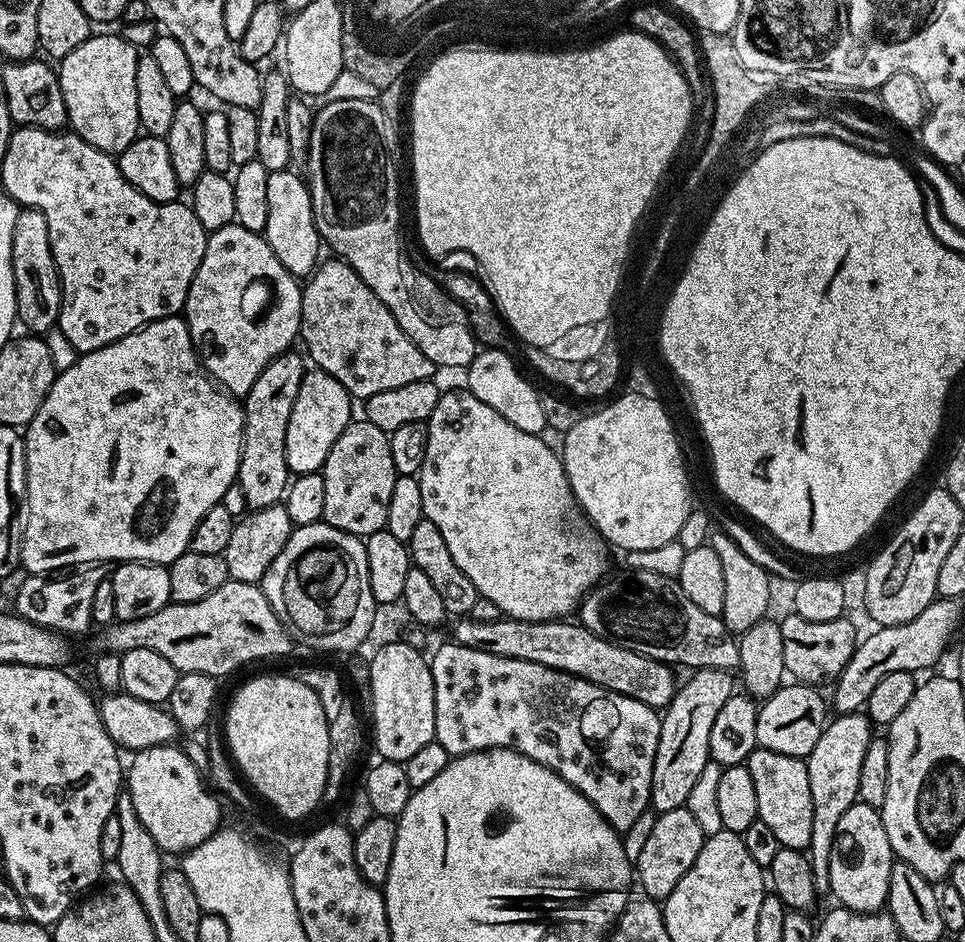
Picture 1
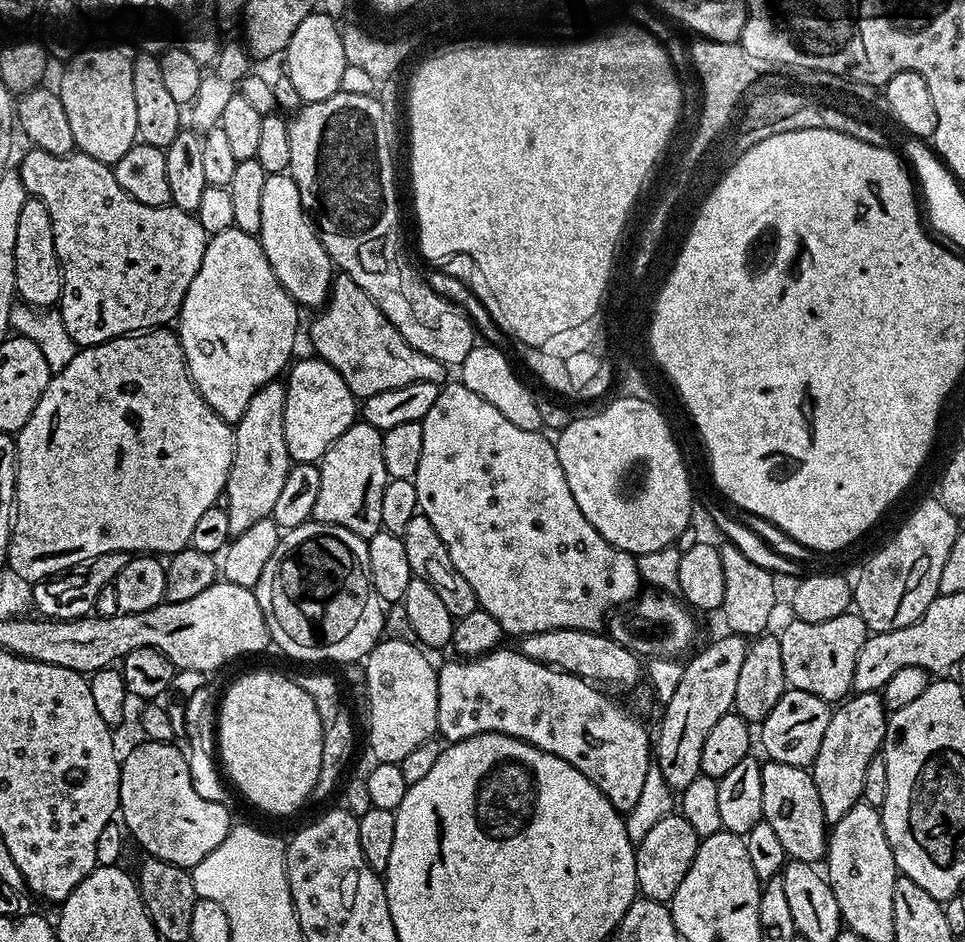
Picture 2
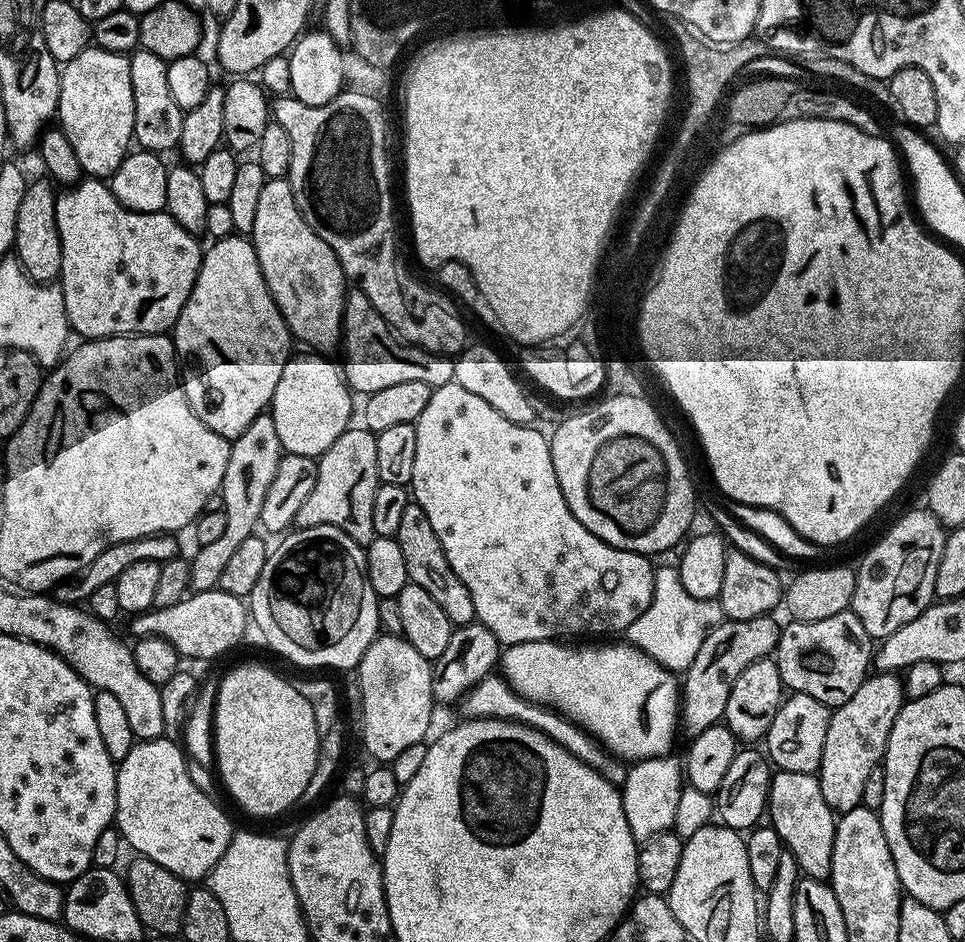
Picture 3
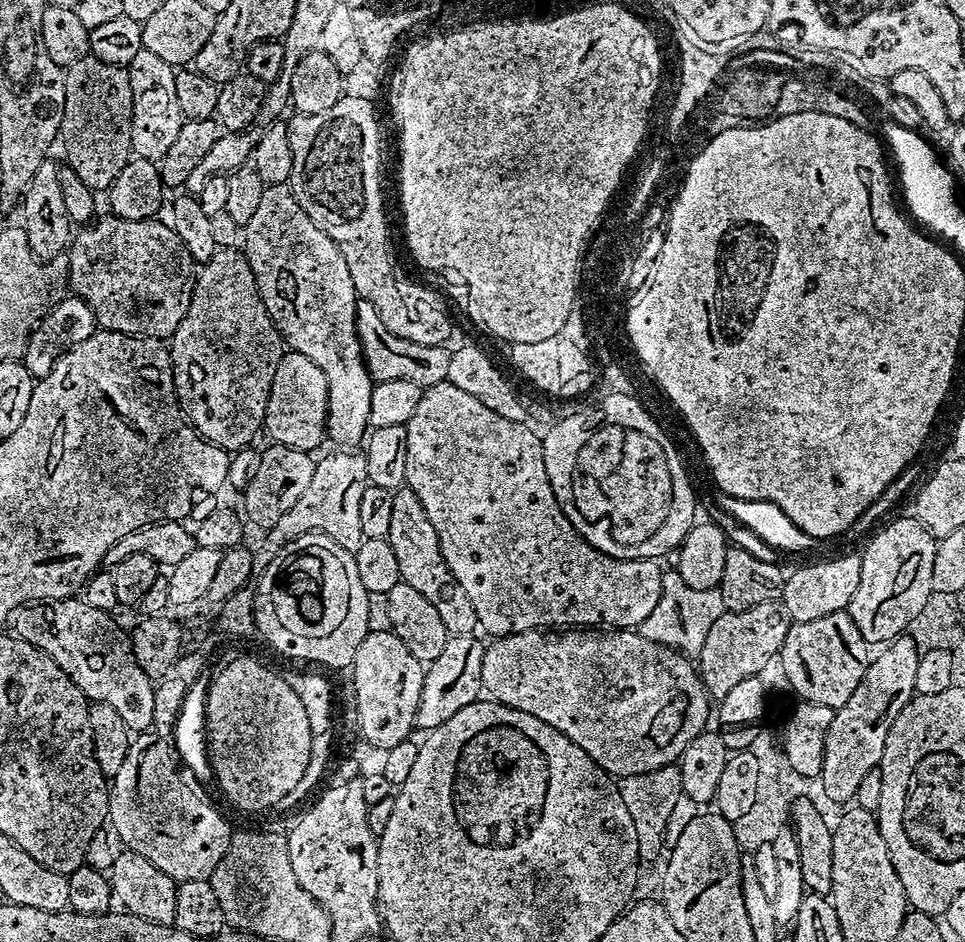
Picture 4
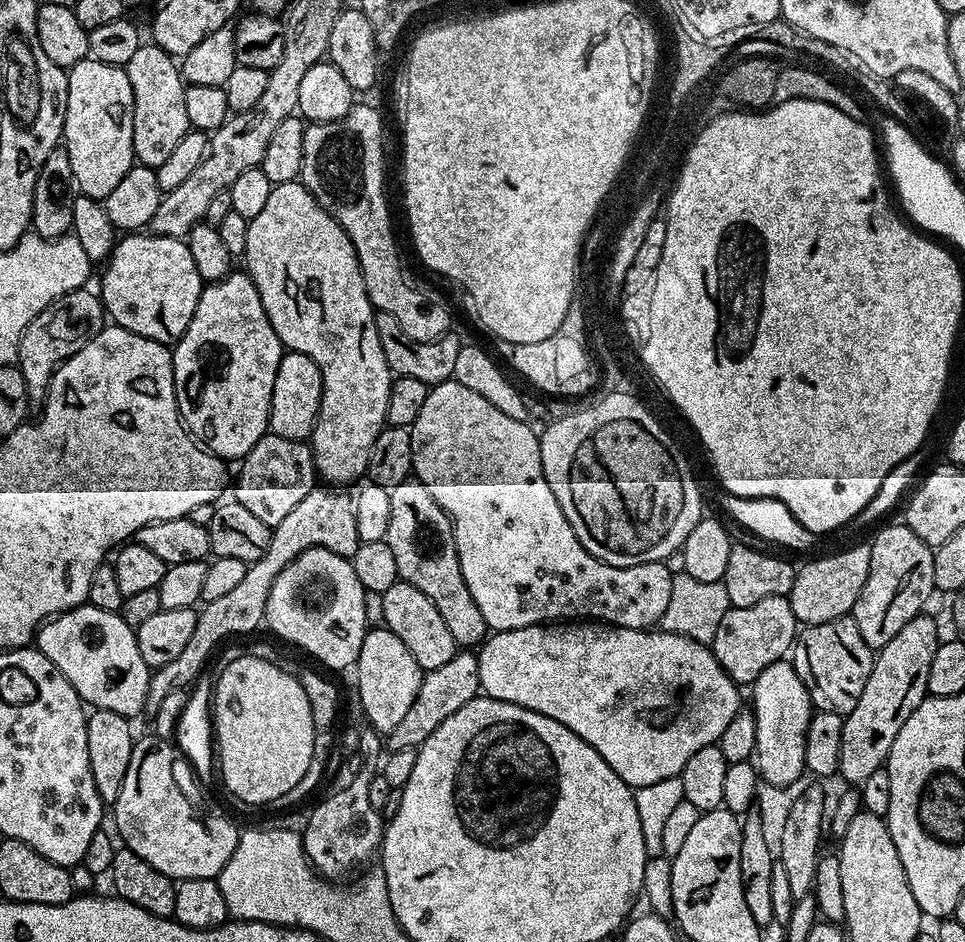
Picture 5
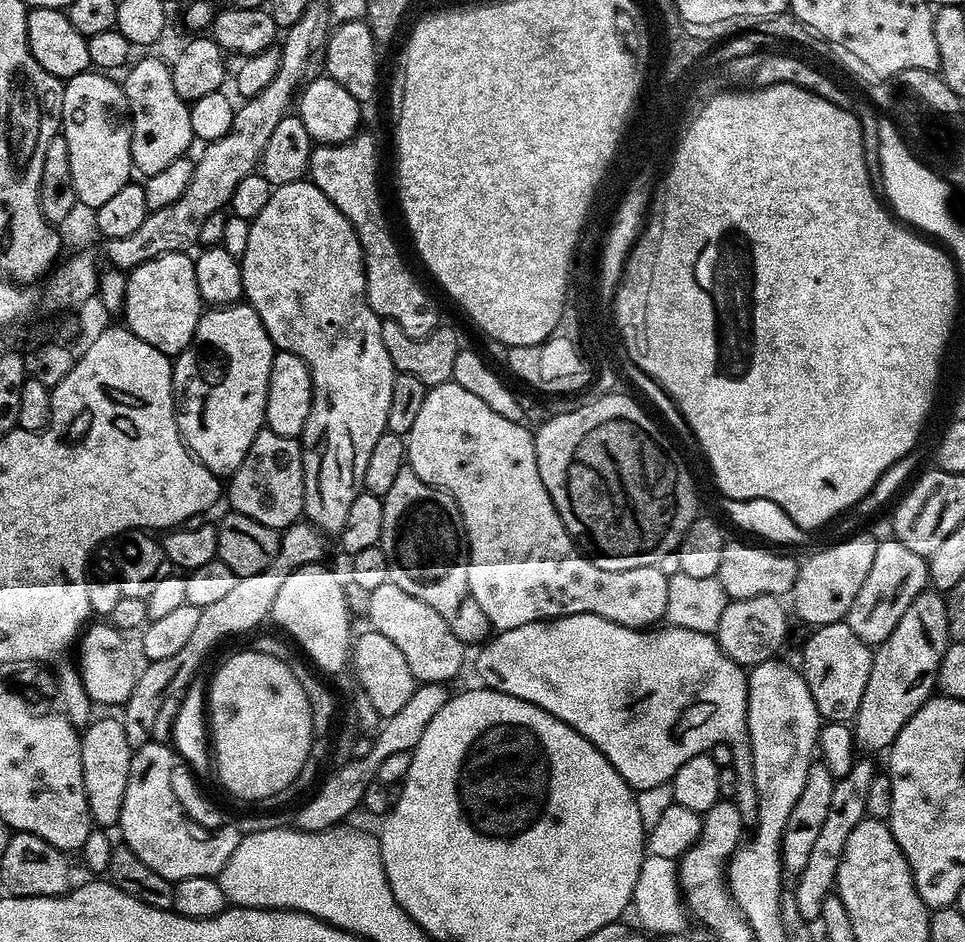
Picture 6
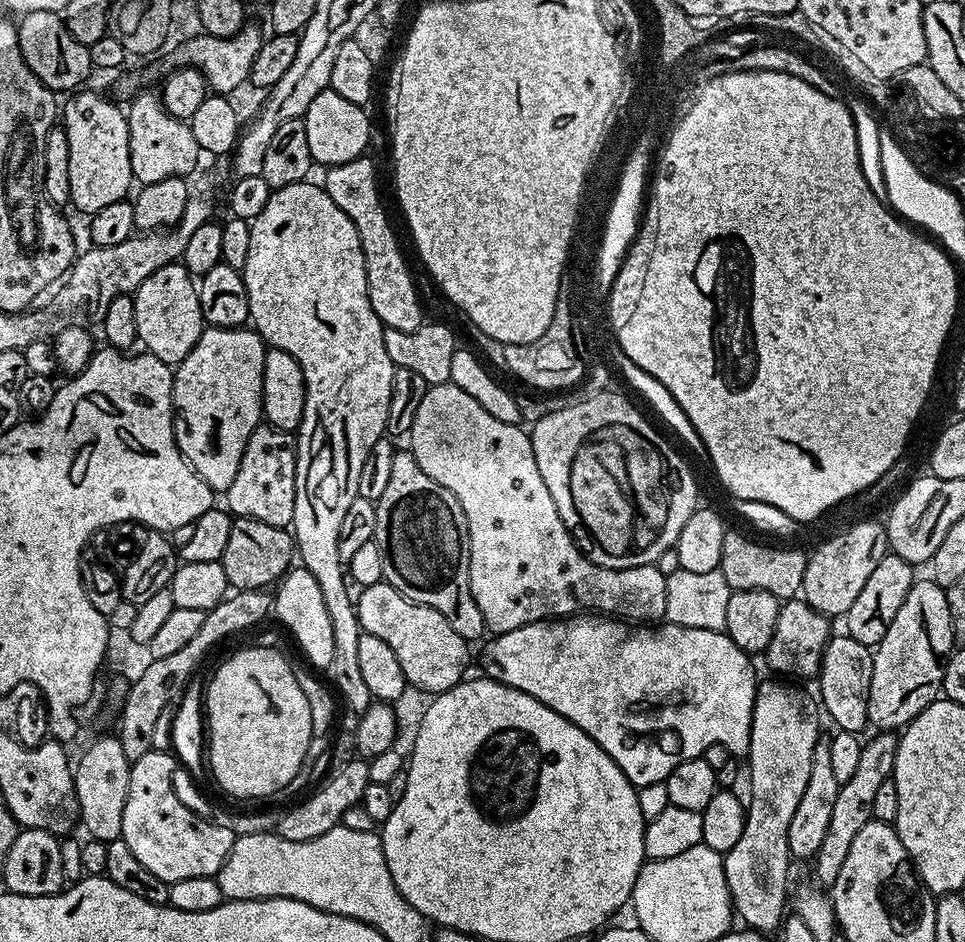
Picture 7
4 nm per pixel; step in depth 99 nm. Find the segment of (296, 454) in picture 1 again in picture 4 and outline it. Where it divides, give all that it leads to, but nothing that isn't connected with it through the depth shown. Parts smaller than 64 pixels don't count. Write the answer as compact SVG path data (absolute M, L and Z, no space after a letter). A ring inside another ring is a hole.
M288 350L278 362L278 370L274 370L274 382L270 386L270 398L266 402L263 431L268 432L267 439L271 443L290 446L309 454L315 453L320 443L325 443L328 431L328 383L326 374L322 374L322 366L310 362L306 354Z

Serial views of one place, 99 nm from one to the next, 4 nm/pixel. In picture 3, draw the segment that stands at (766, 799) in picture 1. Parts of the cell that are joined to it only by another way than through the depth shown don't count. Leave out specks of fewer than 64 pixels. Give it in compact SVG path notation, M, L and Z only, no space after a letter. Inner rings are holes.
M777 771L768 791L767 815L772 815L771 827L776 829L785 849L796 858L796 867L807 879L827 881L832 874L834 834L837 817L822 798L820 781L810 772Z

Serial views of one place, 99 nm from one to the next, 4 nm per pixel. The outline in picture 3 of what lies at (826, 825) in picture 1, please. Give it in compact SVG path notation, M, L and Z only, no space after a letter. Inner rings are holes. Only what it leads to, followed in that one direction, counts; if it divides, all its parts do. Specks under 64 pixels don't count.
M895 671L880 672L869 675L862 686L858 686L858 694L833 711L818 769L822 798L826 798L833 813L843 814L861 807L866 778L870 778L870 770L881 767L884 751L888 749L890 730L905 703L903 679Z

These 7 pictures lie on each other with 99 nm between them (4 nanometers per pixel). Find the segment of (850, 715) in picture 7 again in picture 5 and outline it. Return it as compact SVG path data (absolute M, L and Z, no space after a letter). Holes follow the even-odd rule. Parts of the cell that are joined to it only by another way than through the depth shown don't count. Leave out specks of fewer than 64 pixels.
M851 615L807 625L797 635L790 653L790 663L798 678L802 678L802 686L806 686L813 709L833 712L842 717L854 710L854 706L858 706L858 698L862 698L866 678L870 678L873 659L874 649L864 641Z

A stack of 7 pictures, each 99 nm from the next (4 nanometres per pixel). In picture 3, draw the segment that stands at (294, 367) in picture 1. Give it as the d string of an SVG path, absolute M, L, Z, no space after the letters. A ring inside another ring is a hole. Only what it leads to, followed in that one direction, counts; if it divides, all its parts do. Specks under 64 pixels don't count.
M271 415L259 416L250 424L237 440L231 441L230 458L226 462L226 474L222 485L224 504L222 511L226 514L226 534L218 538L218 542L199 545L195 550L196 557L191 557L188 566L187 587L192 592L211 592L219 585L222 570L229 559L257 531L262 512L262 502L266 500L266 490L270 490L270 482L274 482L274 474L278 470L278 462L282 449L278 442L278 430L274 430Z

